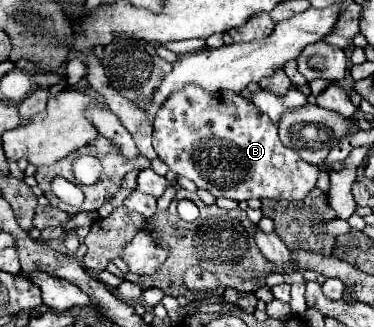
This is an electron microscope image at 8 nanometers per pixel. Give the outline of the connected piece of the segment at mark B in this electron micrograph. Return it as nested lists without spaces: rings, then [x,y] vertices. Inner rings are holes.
[[[186,86],[180,94],[172,94],[164,104],[164,110],[156,114],[154,126],[154,150],[158,158],[178,176],[192,180],[198,188],[208,190],[212,196],[232,198],[236,202],[250,198],[272,200],[304,200],[314,188],[318,178],[318,166],[304,162],[296,150],[286,148],[278,138],[276,124],[270,122],[252,102],[238,94],[204,94],[198,86]]]

